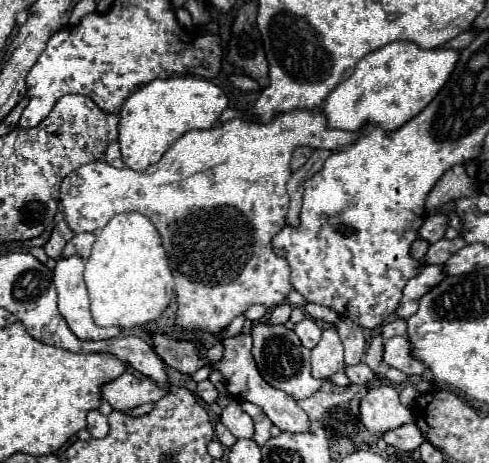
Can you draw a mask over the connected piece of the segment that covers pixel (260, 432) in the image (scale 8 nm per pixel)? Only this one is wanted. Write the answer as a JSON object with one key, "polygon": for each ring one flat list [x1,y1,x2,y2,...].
{"polygon":[[244,401,242,403,242,409,252,417,252,421,254,421,254,441,258,443,258,445,264,445,264,441,268,441,270,439,270,427,272,427,272,423,270,423,270,419,266,417,266,413,258,407,258,405,254,405,254,403,248,403,248,401]]}

